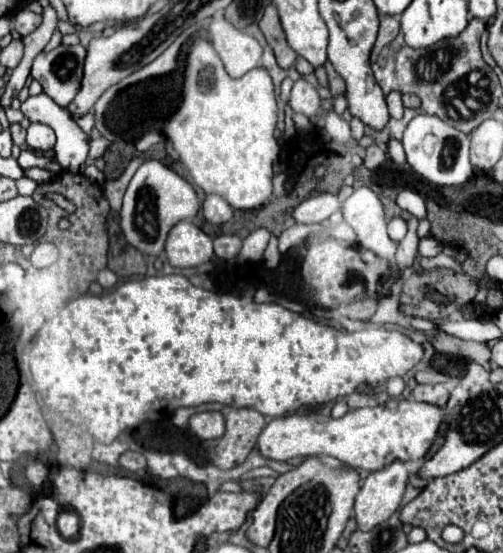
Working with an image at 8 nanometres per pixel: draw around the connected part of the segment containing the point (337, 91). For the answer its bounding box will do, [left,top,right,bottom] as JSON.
[324,61,346,97]

